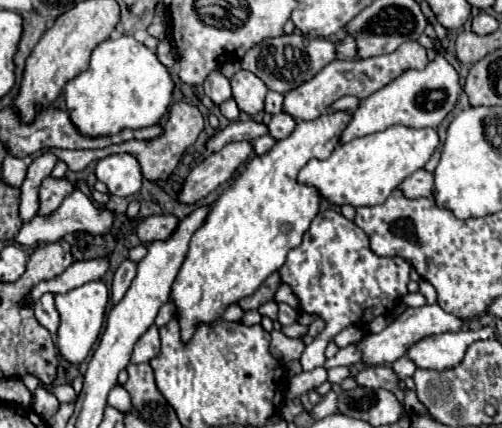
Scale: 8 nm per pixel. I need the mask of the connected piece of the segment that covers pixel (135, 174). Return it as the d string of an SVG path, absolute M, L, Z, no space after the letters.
M111 154L97 162L97 180L105 182L113 196L131 196L141 188L141 168L131 154Z

